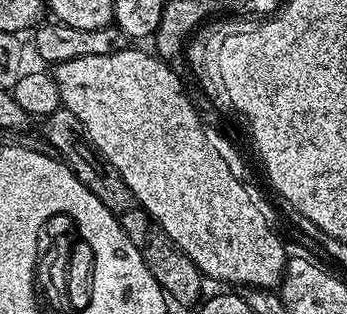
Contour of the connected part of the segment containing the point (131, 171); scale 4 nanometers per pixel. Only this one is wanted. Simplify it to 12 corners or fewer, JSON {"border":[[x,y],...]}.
{"border":[[143,50],[54,67],[62,109],[210,281],[289,251]]}

